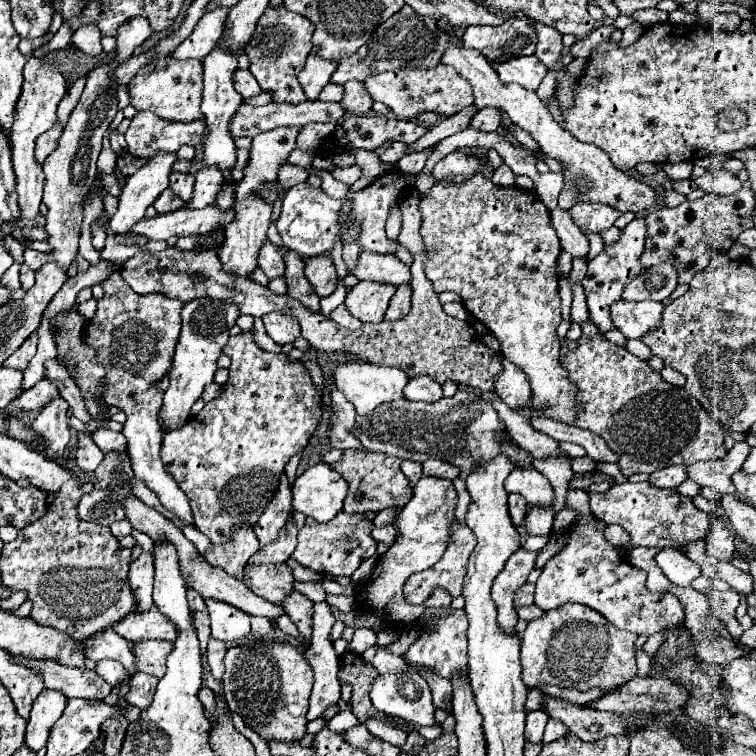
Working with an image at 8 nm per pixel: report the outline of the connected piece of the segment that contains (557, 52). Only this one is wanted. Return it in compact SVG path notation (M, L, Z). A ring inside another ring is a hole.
M533 22L537 28L537 36L539 36L539 44L537 44L537 52L535 56L549 68L557 66L557 60L563 56L563 44L561 44L561 34L555 28L549 28L545 24Z

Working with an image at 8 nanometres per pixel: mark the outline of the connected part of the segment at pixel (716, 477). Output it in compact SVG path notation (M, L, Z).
M735 442L725 458L689 466L689 478L699 482L701 488L711 488L711 490L719 492L721 496L731 494L733 498L739 500L737 490L733 488L731 476L741 468L741 464L745 464L747 456L749 456L749 444Z

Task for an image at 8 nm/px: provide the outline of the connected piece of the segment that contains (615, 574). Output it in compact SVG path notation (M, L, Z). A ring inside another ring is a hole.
M569 490L567 508L575 508L579 520L571 526L565 548L545 564L535 584L535 604L541 610L553 610L565 602L579 602L597 610L615 628L647 636L683 624L685 610L681 602L673 594L649 592L645 572L633 568L625 556L603 538L605 522L591 514L587 492Z

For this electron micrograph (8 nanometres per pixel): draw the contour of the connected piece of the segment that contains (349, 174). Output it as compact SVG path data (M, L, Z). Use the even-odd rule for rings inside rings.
M357 165L349 166L349 168L335 168L333 172L331 172L337 180L341 180L341 182L345 182L345 184L355 184L353 180L359 180L359 176L361 176L361 170L357 168ZM353 170L357 170L357 176L353 178Z

